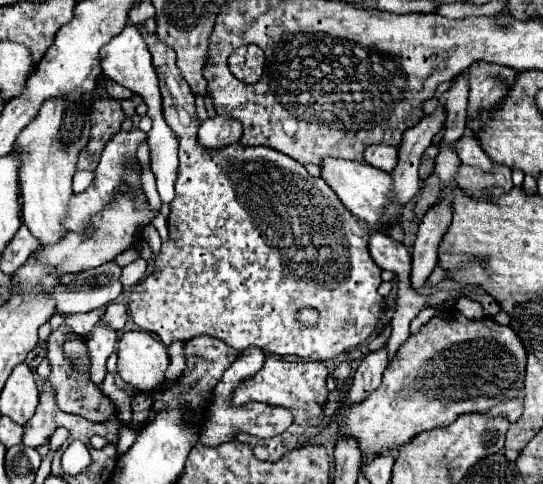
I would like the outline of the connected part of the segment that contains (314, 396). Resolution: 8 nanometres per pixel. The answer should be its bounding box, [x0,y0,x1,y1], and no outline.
[233,356,329,460]

